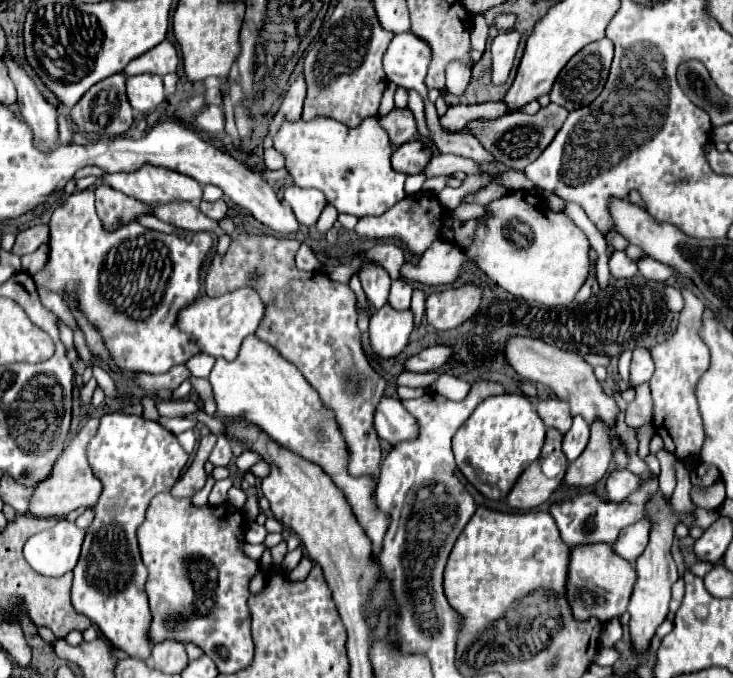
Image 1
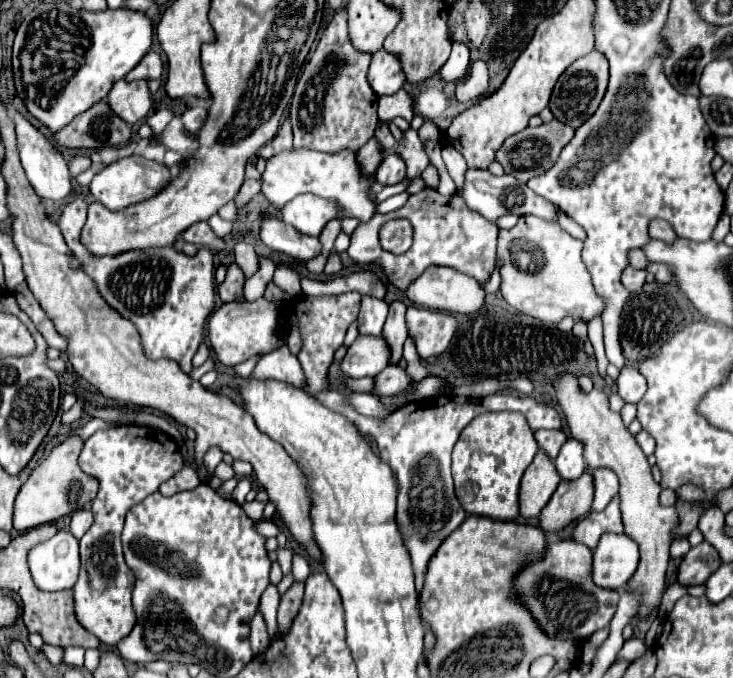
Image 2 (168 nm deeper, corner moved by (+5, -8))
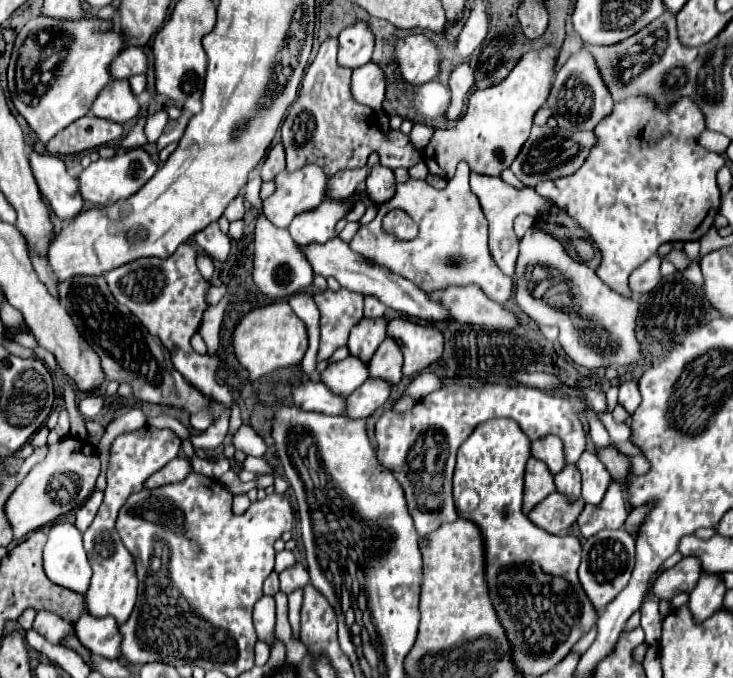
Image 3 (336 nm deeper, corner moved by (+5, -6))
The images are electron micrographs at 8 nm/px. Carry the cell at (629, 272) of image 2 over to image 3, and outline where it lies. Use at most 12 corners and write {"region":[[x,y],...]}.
{"region":[[655,254],[629,276],[635,294],[651,292],[661,280]]}

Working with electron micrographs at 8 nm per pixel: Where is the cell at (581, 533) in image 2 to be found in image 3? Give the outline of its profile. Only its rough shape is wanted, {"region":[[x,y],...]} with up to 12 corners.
{"region":[[611,482],[601,504],[587,504],[577,524],[589,538],[621,528],[627,492]]}

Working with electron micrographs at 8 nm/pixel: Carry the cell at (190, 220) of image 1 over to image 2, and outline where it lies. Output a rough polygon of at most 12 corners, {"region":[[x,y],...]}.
{"region":[[207,222],[193,224],[181,238],[211,252],[223,252],[225,240]]}

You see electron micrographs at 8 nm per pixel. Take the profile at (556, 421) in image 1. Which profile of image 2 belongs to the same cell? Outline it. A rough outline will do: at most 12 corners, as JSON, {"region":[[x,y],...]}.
{"region":[[537,430],[535,440],[555,460],[567,434],[561,430]]}

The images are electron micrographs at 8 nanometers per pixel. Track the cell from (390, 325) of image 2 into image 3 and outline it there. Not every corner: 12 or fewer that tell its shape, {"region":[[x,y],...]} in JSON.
{"region":[[387,336],[369,362],[375,378],[401,380],[401,348]]}

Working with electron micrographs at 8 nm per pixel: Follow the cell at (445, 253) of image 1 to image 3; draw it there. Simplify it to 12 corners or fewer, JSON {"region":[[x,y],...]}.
{"region":[[479,286],[429,292],[455,322],[515,328],[515,314]]}

